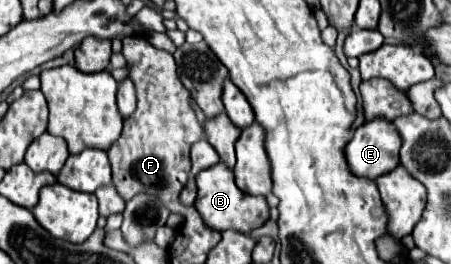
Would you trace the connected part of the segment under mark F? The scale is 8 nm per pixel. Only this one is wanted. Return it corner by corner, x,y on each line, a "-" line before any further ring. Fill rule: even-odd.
140,35
124,37
122,43
128,77
134,81
138,93
138,109
124,121
122,137
108,149
114,187
124,201
146,193
162,199
172,213
184,213
186,207
178,201
178,193
190,175
190,147
204,137
204,127
190,107
188,89
178,81
174,57
154,49

